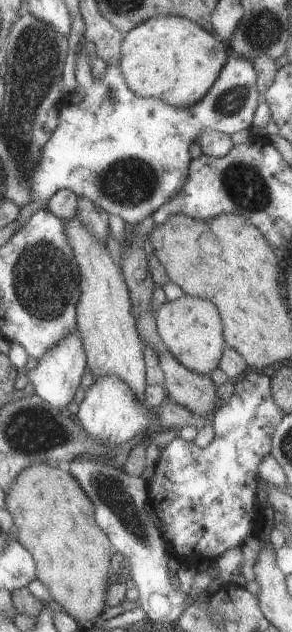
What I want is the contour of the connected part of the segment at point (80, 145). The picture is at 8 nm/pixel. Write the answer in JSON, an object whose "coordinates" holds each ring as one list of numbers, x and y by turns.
{"coordinates":[[231,54,209,93,191,107,171,107,162,99,137,97,129,89,117,63,106,63,105,75,95,77,89,69,77,67,77,90,65,94,59,109,59,125,41,149,41,159,31,175,32,201,49,201,59,189,71,189,79,197,87,197,109,215,121,217,127,225,142,222,149,214,169,201,187,181,191,155,189,145,205,130,215,129,232,136,250,130,253,115,263,97,256,89,257,73,253,63]]}

